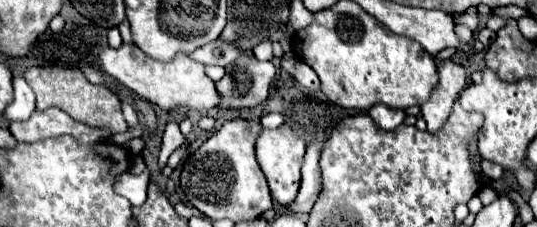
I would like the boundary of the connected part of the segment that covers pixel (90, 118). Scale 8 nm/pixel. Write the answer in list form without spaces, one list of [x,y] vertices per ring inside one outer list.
[[[53,65],[53,67],[29,67],[23,73],[23,77],[27,79],[29,87],[37,95],[37,109],[39,111],[45,111],[49,107],[59,107],[83,125],[107,129],[113,135],[127,131],[127,123],[125,123],[123,113],[121,113],[121,101],[117,99],[117,95],[111,93],[103,85],[91,85],[85,79],[85,75],[81,73],[81,69],[57,67],[57,65]]]

